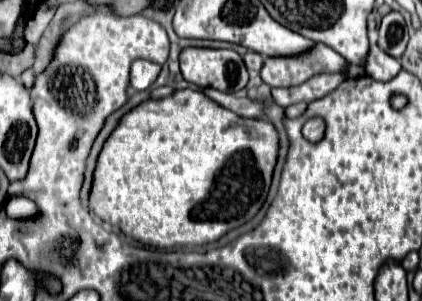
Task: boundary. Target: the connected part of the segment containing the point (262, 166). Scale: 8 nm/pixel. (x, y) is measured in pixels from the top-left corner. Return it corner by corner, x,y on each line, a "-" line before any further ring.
174,90
166,98
146,100
142,104
138,104
136,108
132,108
130,112
126,112
120,118
118,126
106,138
106,142
98,154
98,162
96,162
94,176
92,176
90,198
88,198
90,210
100,220
104,220
112,226
118,226
122,230
122,234
126,234
126,236
130,236
130,238
134,238
146,246
174,248
174,246
196,246
196,244
202,246
208,242
216,242
228,230
248,222
262,208
266,194
268,194
268,188
270,188
270,182
272,182
272,170
276,164
276,156
278,156
278,134
270,122
266,122
262,118
240,118
238,114
232,114
230,110
216,106
216,102
208,100
200,90

